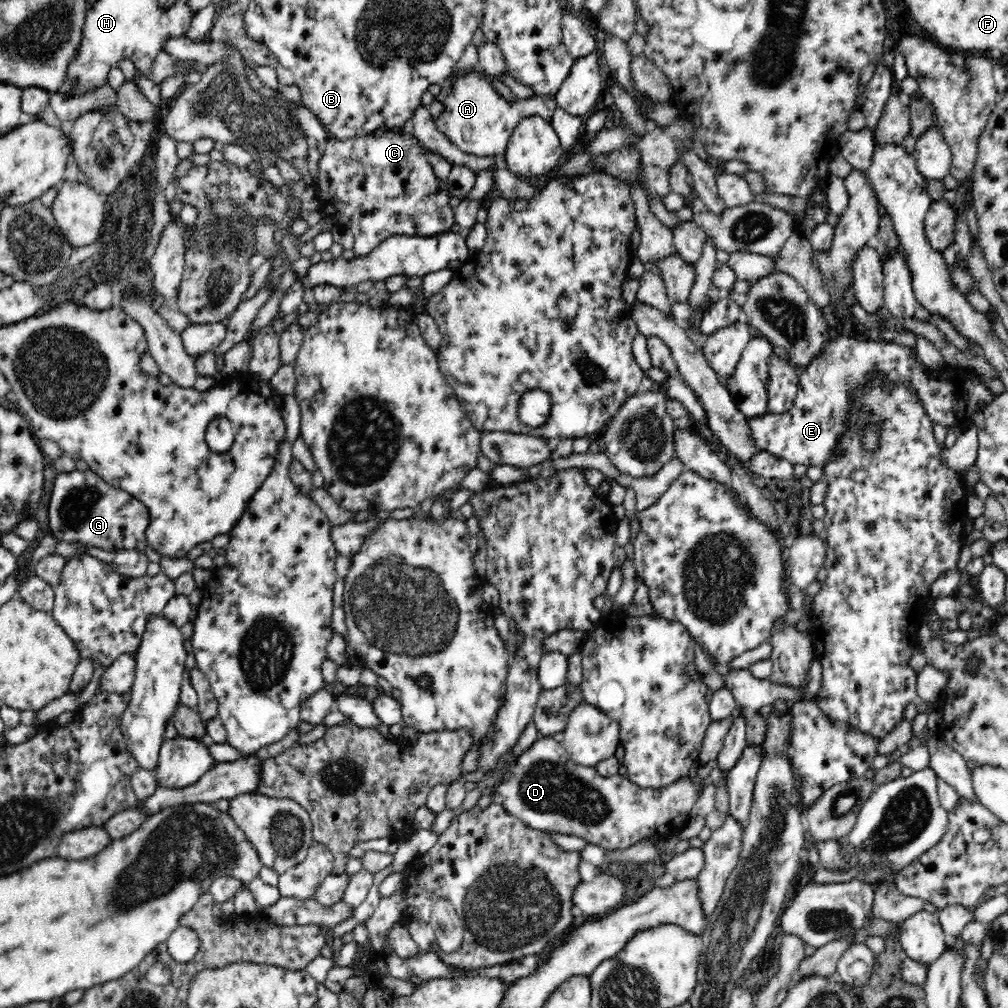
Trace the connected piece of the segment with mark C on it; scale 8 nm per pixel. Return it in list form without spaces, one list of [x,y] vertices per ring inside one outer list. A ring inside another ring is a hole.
[[[405,125],[402,128],[380,128],[367,136],[347,139],[343,142],[328,140],[324,143],[322,149],[321,160],[319,161],[319,182],[315,185],[317,197],[322,204],[321,211],[329,217],[335,225],[346,228],[352,232],[352,236],[354,237],[353,251],[356,257],[370,254],[376,246],[382,244],[382,242],[384,242],[386,238],[390,238],[390,236],[406,234],[412,237],[432,237],[433,235],[448,233],[450,231],[450,226],[455,222],[455,216],[453,207],[450,205],[451,195],[449,194],[447,180],[442,180],[442,178],[438,178],[438,176],[434,174],[434,164],[430,162],[430,158],[426,155],[427,152],[425,152],[424,146],[414,135],[409,125]]]

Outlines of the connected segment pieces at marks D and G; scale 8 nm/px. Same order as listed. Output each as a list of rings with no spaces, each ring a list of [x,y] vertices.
[[[538,737],[538,740],[518,757],[515,765],[507,772],[498,785],[497,792],[503,798],[503,807],[508,814],[519,818],[526,826],[544,832],[559,832],[586,839],[588,844],[595,844],[610,850],[624,850],[654,834],[668,834],[678,828],[690,810],[694,810],[696,800],[702,797],[690,783],[687,776],[678,782],[671,783],[660,790],[640,788],[630,782],[623,773],[602,778],[595,767],[585,767],[576,764],[566,752],[563,742],[557,742],[552,737]]]
[[[72,469],[55,476],[48,502],[50,534],[57,542],[94,546],[106,552],[138,550],[146,552],[149,546],[146,530],[151,517],[148,507],[134,495],[106,482],[98,473]]]

